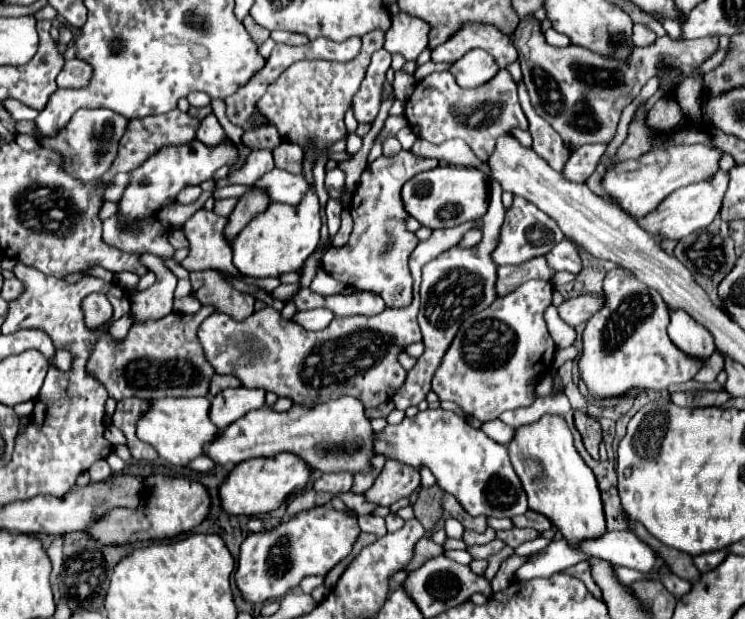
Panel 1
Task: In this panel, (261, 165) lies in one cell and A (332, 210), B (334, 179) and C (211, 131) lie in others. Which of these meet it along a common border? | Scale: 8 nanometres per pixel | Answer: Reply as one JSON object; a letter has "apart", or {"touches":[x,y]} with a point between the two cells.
{"A":"apart","B":"apart","C":"apart"}

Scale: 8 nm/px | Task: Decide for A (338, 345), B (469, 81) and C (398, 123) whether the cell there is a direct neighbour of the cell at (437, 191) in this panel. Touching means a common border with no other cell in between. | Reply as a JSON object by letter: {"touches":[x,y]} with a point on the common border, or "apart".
{"A":{"touches":[457,225]},"B":"apart","C":"apart"}

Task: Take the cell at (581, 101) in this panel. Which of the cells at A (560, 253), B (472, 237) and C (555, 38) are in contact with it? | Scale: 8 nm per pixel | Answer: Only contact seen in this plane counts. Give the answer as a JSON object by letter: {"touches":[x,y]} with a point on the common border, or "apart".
{"A":"apart","B":"apart","C":{"touches":[552,44]}}

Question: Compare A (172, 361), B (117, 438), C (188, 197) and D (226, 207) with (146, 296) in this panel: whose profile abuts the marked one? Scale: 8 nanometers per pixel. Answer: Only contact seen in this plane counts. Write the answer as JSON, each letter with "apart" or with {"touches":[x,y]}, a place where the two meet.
{"A":{"touches":[154,320]},"B":"apart","C":"apart","D":"apart"}

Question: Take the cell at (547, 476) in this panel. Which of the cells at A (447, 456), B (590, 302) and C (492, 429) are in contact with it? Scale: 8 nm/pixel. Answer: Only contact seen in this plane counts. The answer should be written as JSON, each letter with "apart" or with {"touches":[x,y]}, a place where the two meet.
{"A":{"touches":[518,477]},"B":"apart","C":{"touches":[511,438]}}

